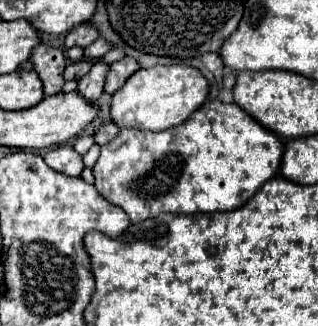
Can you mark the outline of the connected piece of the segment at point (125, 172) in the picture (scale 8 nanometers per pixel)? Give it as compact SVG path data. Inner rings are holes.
M209 99L179 127L159 133L121 129L111 143L101 147L101 157L93 167L95 187L109 203L121 207L133 223L141 223L161 213L193 215L233 211L249 201L269 179L277 177L283 161L283 149L283 139L273 135L273 131L265 131L265 127L247 115L247 111L241 111L235 103Z

